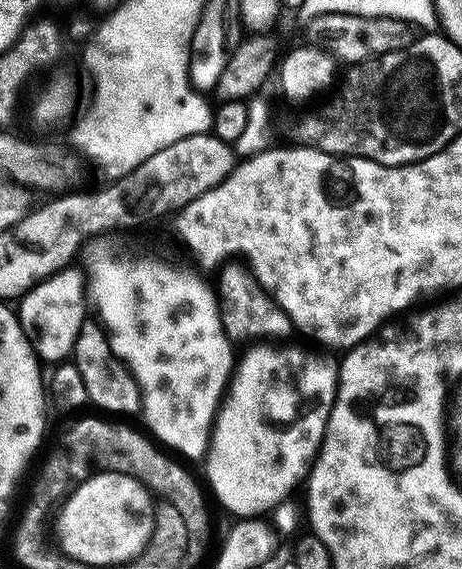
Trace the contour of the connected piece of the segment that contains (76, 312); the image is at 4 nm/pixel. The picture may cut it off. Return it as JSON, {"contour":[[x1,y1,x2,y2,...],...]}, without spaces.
{"contour":[[66,267,54,277,48,277,46,281,40,281,35,288,30,289,20,298,19,305,21,325,33,342,38,358,45,363,64,362,72,354,79,327,87,317,87,289,83,284,82,274,78,270,76,273,73,267]]}

